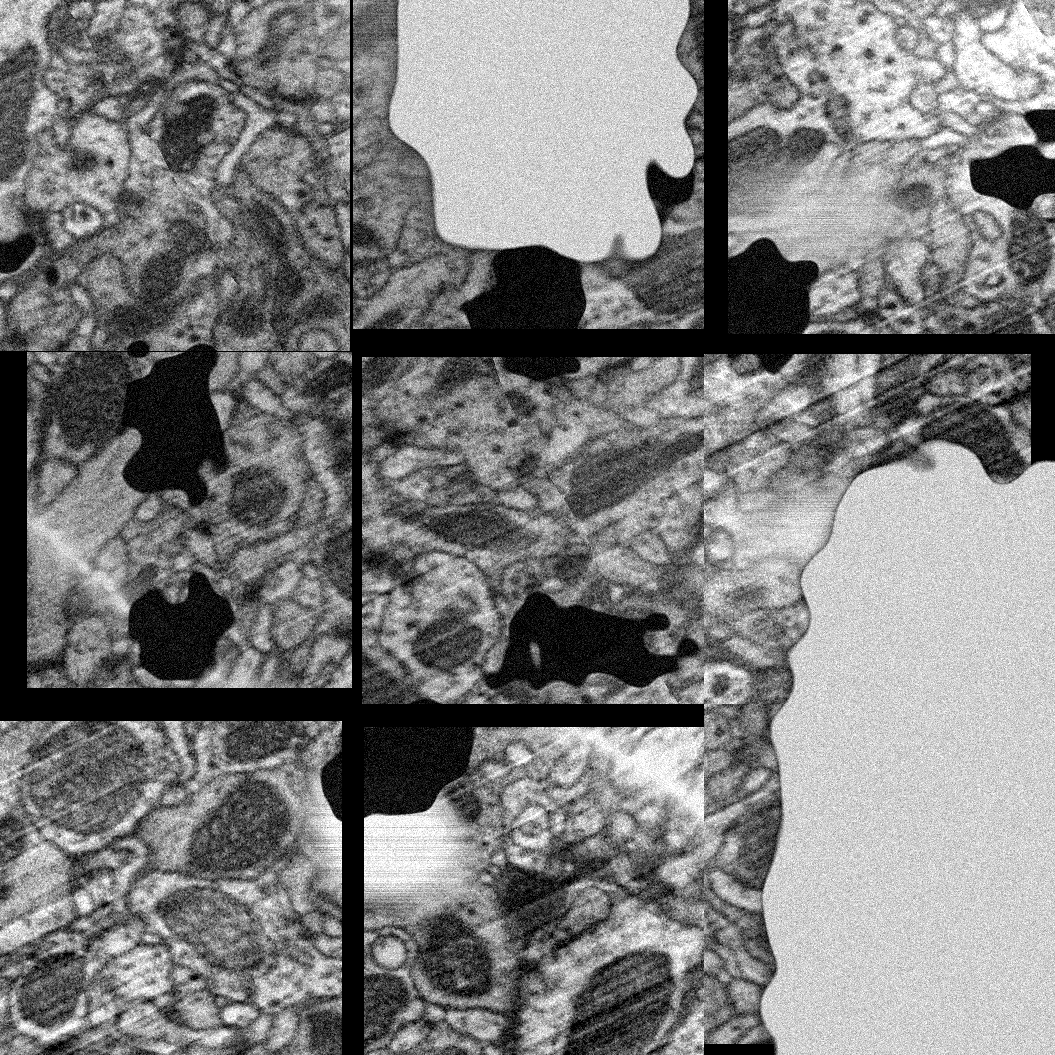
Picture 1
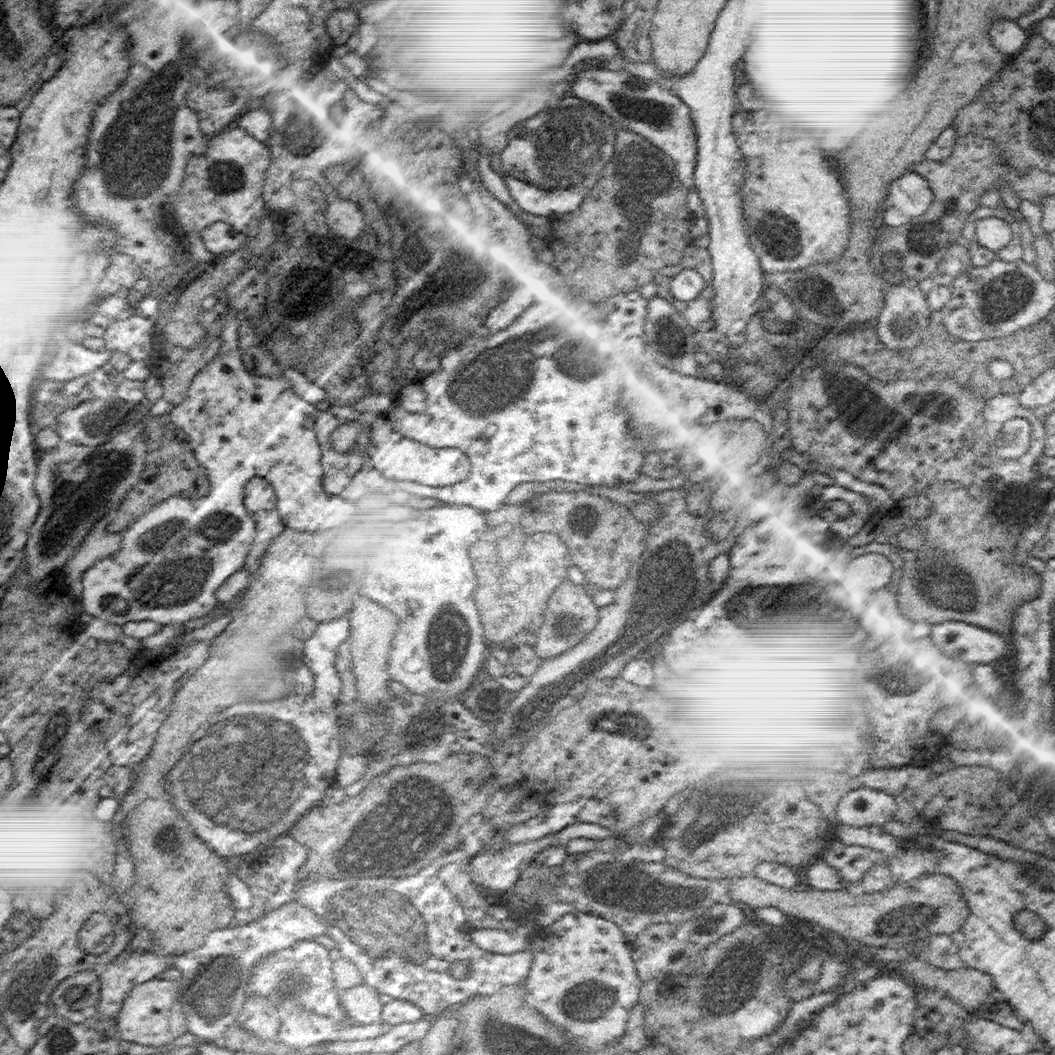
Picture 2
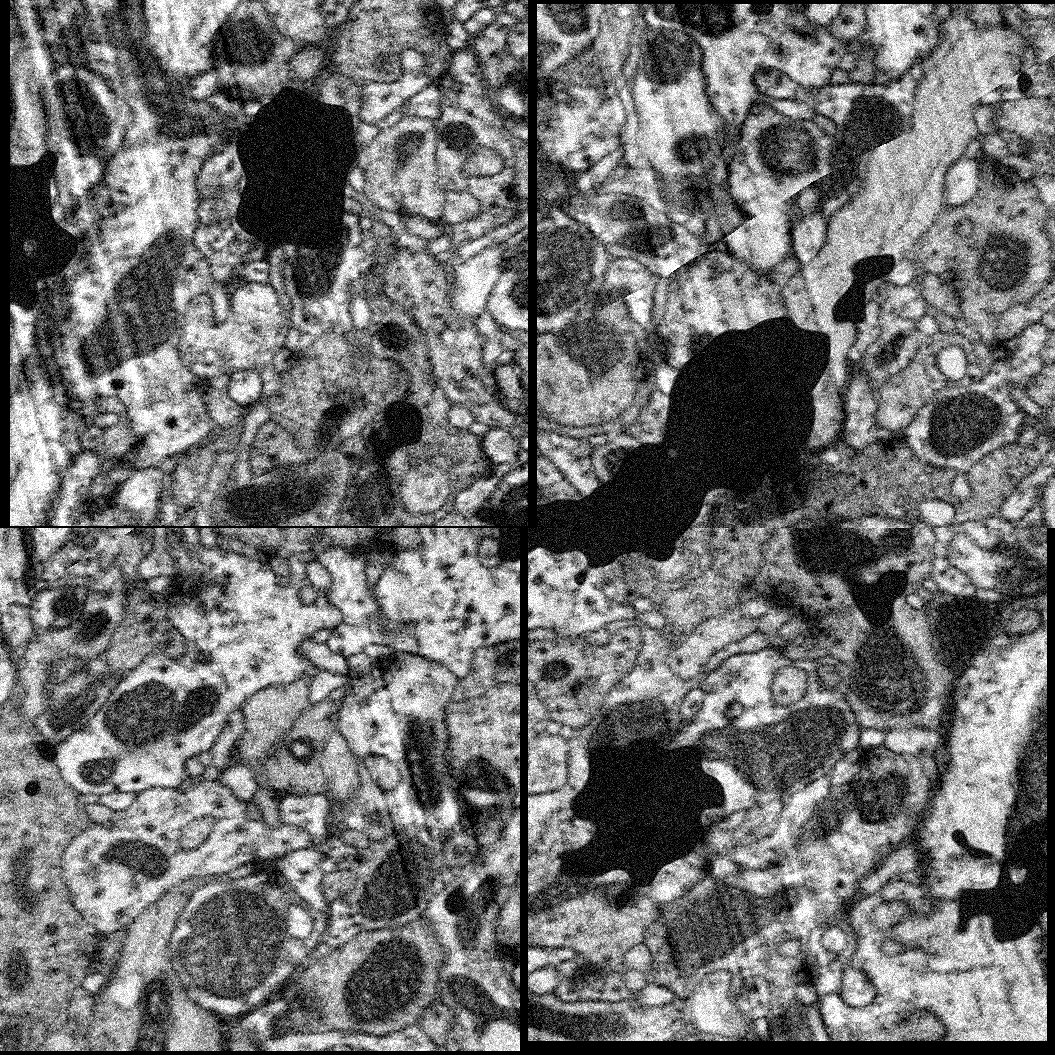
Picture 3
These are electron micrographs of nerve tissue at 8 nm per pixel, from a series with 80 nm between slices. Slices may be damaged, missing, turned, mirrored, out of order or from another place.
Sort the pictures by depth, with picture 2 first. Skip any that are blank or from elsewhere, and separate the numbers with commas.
2, 1, 3

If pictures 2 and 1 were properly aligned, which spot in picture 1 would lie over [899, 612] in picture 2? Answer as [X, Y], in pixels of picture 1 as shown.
[417, 994]

